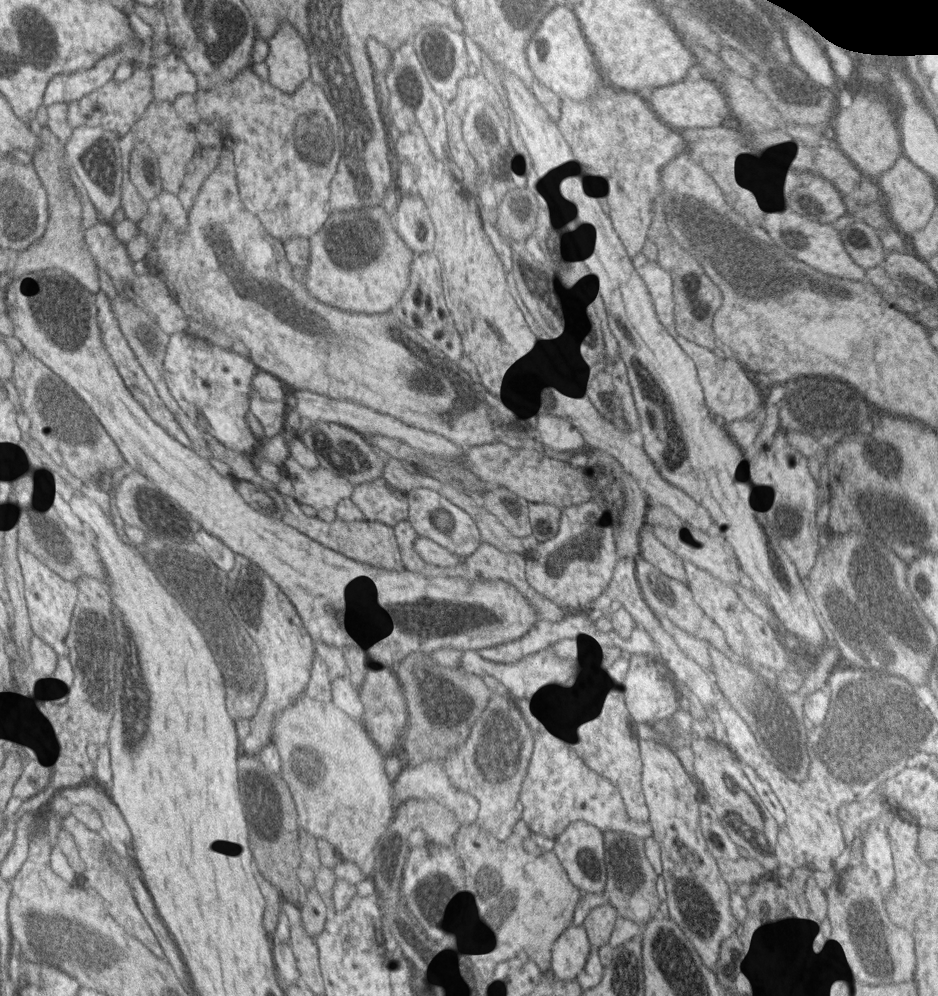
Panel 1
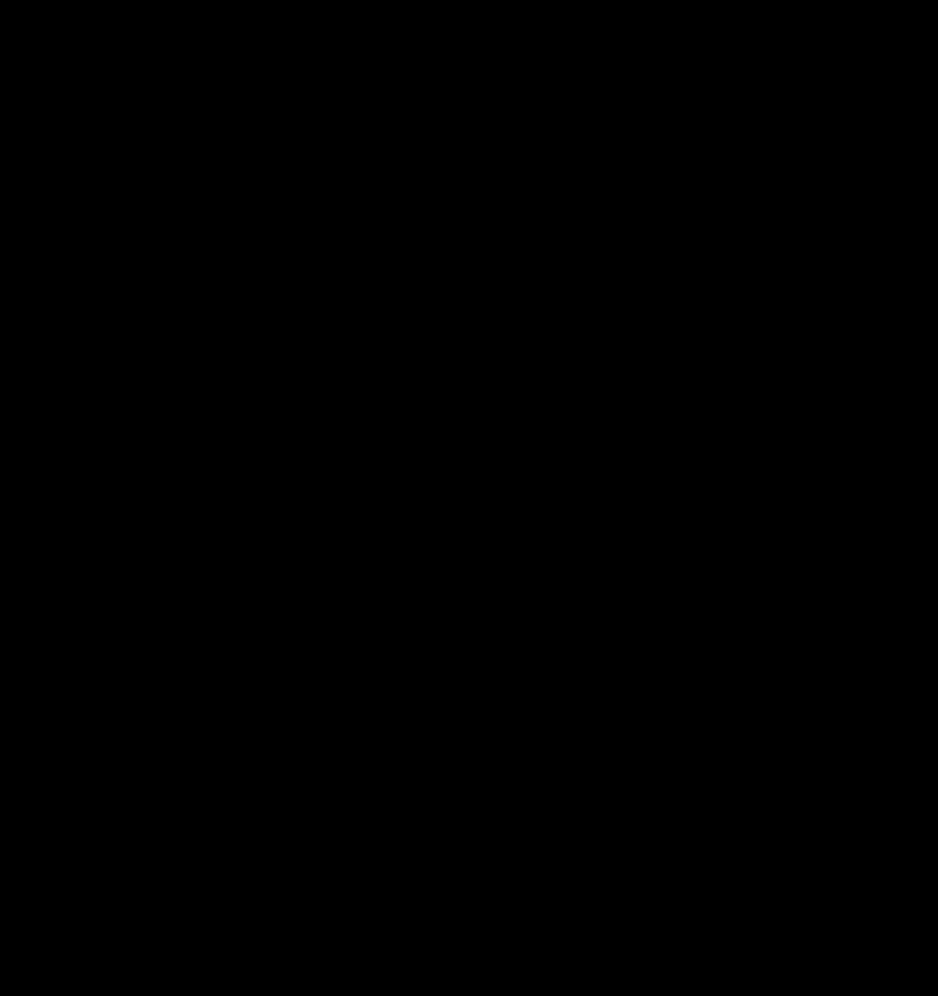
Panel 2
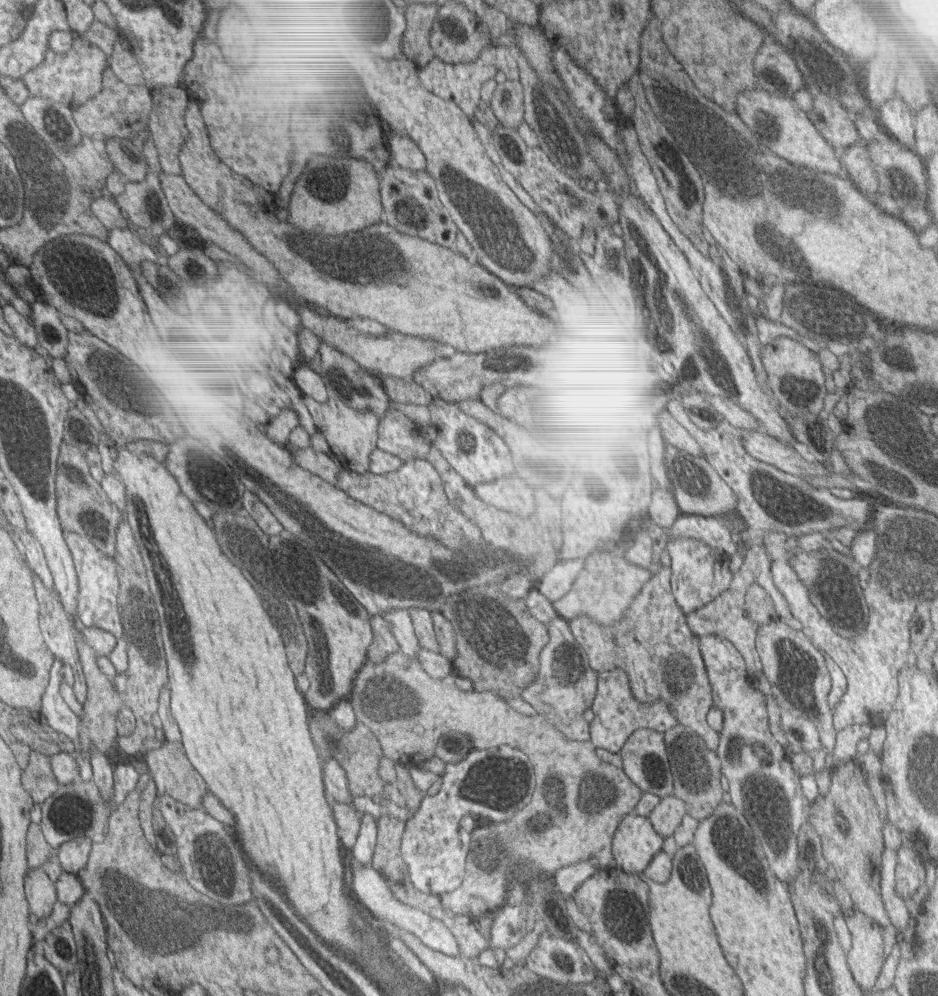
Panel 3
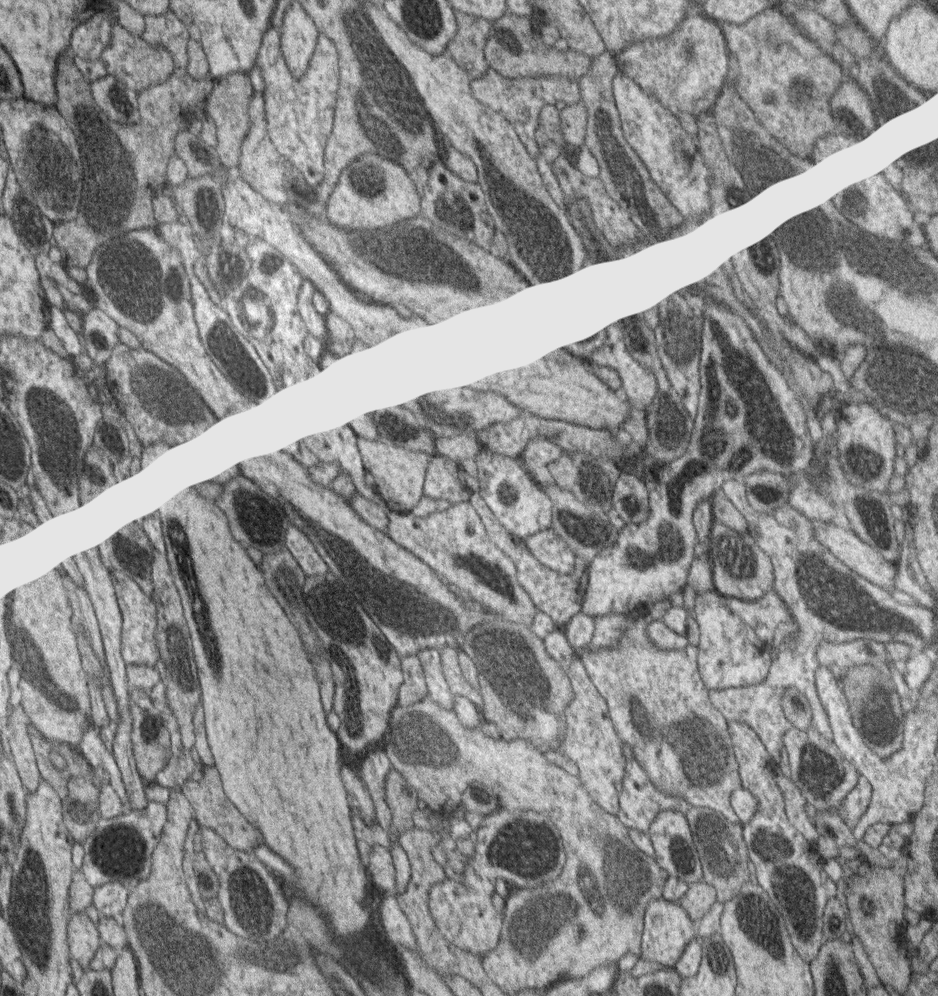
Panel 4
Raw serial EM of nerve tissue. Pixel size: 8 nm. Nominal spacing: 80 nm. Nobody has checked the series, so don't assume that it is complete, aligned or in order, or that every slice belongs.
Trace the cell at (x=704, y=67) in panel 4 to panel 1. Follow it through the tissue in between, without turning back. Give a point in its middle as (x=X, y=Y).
(x=617, y=136)

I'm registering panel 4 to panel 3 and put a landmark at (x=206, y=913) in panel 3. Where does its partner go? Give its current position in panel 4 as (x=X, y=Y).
(x=239, y=951)

